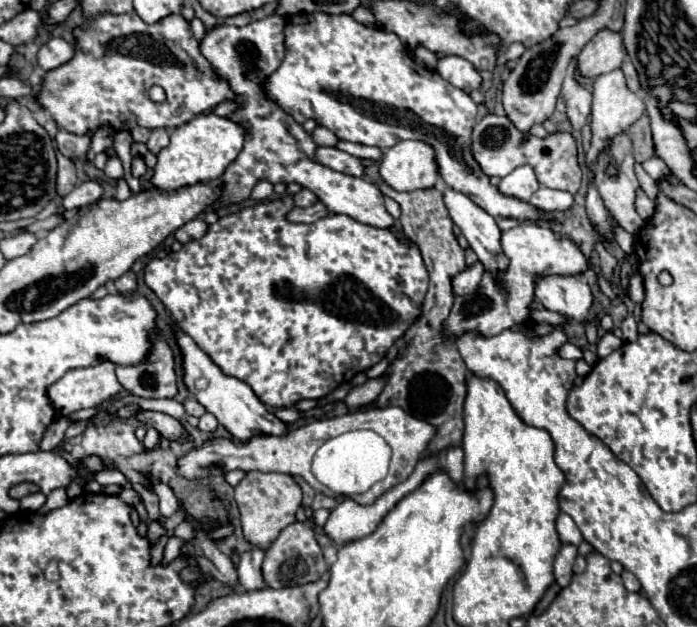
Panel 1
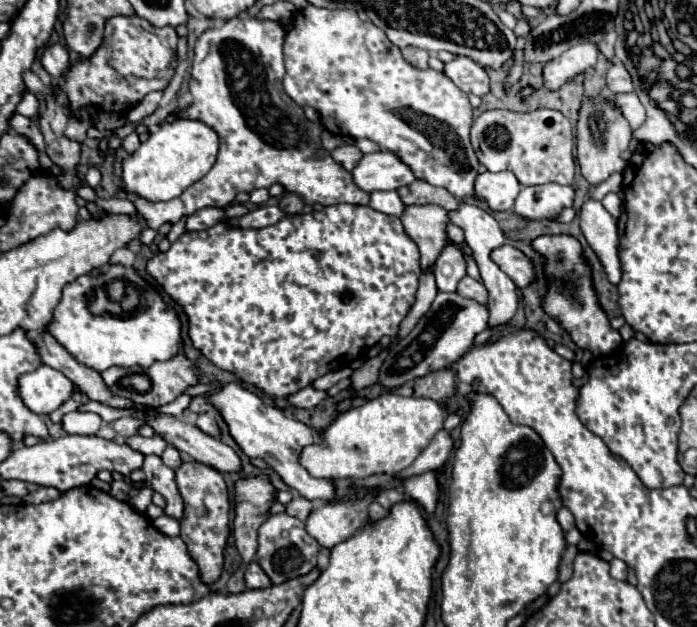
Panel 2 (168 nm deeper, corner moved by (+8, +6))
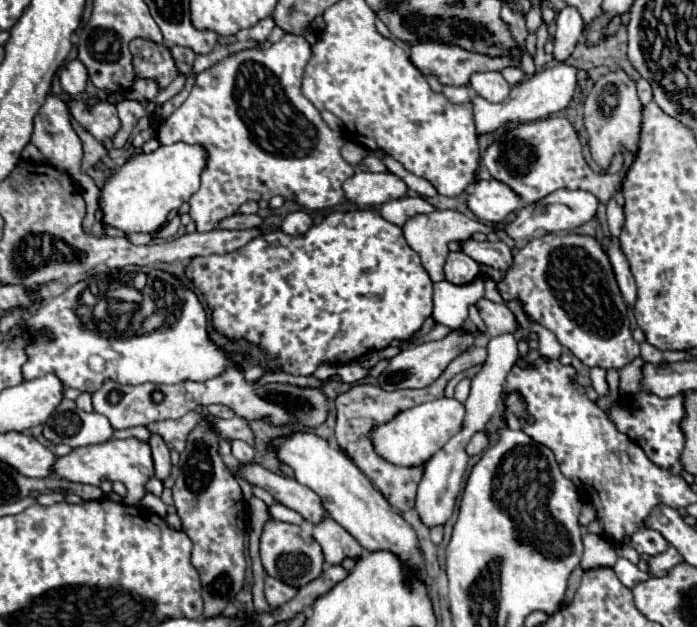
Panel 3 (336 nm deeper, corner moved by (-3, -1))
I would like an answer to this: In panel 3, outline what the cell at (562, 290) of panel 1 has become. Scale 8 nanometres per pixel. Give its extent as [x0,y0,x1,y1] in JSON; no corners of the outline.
[462,239,514,271]

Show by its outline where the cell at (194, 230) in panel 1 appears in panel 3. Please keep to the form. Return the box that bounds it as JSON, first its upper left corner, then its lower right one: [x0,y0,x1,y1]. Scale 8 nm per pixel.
[216,215,262,229]

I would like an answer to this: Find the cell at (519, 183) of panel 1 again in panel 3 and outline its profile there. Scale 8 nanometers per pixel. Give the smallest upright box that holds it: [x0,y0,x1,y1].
[468,179,522,223]

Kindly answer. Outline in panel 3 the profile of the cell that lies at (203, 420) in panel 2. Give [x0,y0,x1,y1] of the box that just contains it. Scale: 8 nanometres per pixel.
[230,439,254,463]

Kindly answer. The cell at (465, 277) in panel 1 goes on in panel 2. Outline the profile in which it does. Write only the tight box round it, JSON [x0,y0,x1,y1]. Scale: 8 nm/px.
[457,276,487,304]

